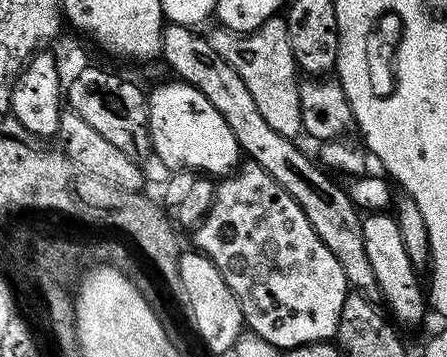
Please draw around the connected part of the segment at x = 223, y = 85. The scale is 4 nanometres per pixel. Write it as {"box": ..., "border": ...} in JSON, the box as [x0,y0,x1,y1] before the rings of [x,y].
{"box":[161,23,378,301],"border":[[[164,23],[161,60],[179,75],[176,77],[182,83],[201,90],[201,94],[205,94],[205,98],[217,106],[217,114],[229,122],[229,130],[233,130],[233,138],[237,138],[240,153],[250,163],[261,166],[261,170],[265,170],[265,174],[269,174],[269,178],[281,185],[294,198],[297,206],[305,210],[305,218],[309,218],[309,226],[317,230],[317,238],[321,238],[321,242],[329,246],[333,258],[341,262],[348,285],[365,298],[378,301],[377,278],[373,278],[373,268],[369,266],[369,258],[365,255],[361,212],[348,196],[346,187],[342,183],[334,184],[330,180],[332,177],[312,157],[311,161],[295,145],[296,141],[292,137],[277,134],[277,130],[265,122],[241,74],[237,74],[237,70],[233,70],[233,66],[229,66],[229,62],[225,62],[217,50],[213,50],[210,39],[206,35],[202,36],[192,25]]]}

